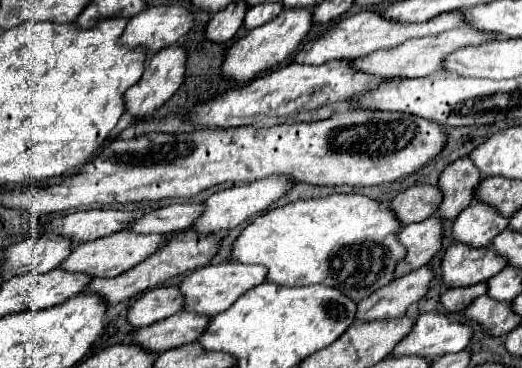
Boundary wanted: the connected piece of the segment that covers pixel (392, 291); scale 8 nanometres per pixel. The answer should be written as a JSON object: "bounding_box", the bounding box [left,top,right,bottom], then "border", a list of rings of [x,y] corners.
{"bounding_box":[358,266,434,320],"border":[[[422,266],[402,278],[396,278],[386,288],[380,288],[372,296],[358,302],[360,320],[394,320],[404,316],[404,312],[426,296],[434,280],[434,270]]]}

